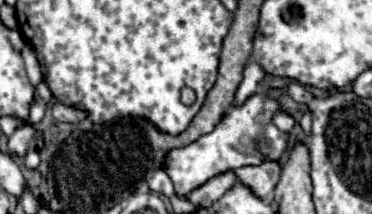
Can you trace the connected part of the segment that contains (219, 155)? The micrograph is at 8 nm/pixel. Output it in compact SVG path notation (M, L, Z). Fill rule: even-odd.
M254 93L242 105L230 107L230 111L222 117L222 121L214 127L212 133L202 135L188 147L172 149L166 155L162 169L172 179L176 195L186 197L190 191L194 191L196 187L200 187L202 183L220 173L234 171L246 165L258 165L264 163L266 159L280 159L288 149L290 135L284 131L276 135L276 125L272 123L276 111L280 111L280 103L276 99L264 93Z

